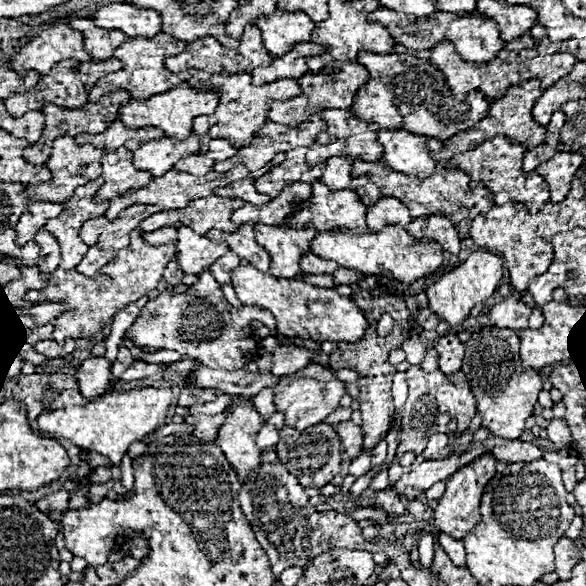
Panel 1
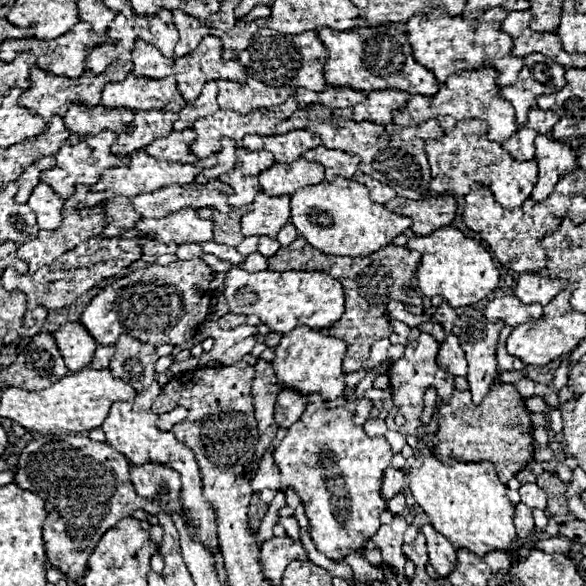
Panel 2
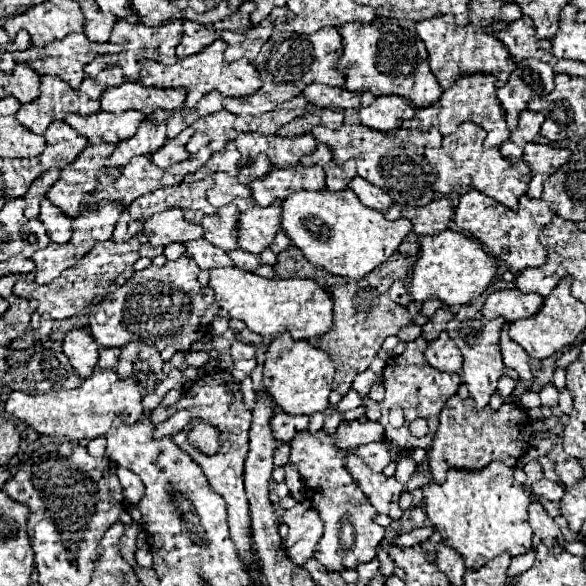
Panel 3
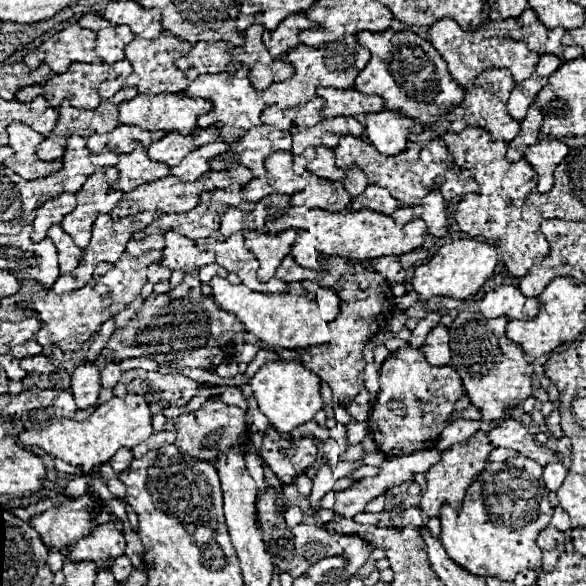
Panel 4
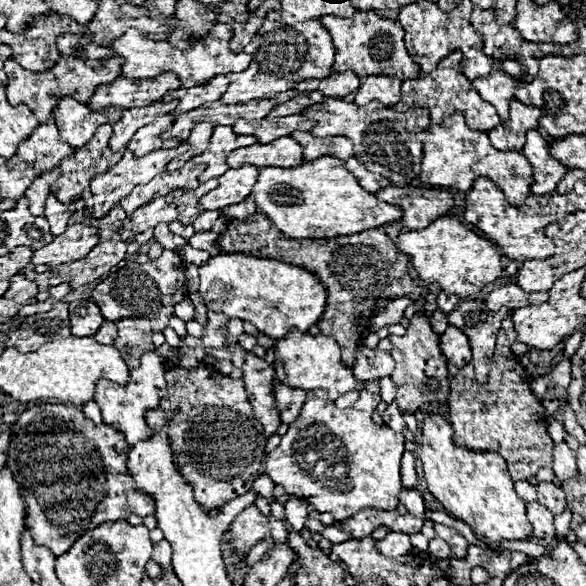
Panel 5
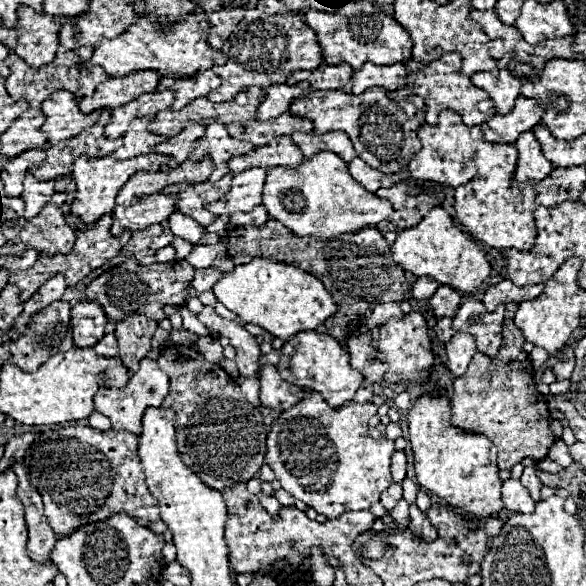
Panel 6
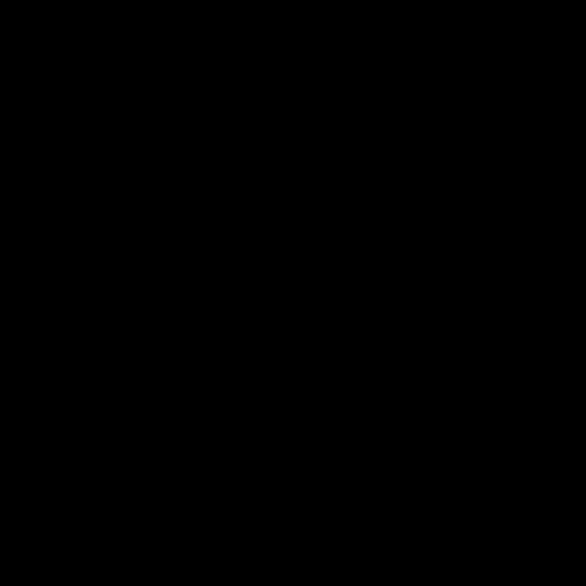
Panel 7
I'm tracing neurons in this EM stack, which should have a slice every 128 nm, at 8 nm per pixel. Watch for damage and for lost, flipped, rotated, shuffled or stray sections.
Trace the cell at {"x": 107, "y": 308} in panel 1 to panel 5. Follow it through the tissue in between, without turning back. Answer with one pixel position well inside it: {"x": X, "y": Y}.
{"x": 105, "y": 256}

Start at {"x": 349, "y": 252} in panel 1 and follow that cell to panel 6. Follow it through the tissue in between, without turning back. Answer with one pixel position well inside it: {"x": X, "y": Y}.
{"x": 319, "y": 198}

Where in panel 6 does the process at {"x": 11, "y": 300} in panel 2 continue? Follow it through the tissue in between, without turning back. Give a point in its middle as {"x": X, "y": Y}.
{"x": 0, "y": 318}

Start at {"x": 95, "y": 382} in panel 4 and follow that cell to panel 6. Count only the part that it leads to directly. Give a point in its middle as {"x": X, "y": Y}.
{"x": 88, "y": 319}

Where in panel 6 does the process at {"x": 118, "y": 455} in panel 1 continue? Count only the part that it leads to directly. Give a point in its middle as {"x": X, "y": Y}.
{"x": 62, "y": 391}

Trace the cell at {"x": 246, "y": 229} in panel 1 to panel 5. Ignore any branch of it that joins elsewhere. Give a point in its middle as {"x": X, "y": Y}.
{"x": 188, "y": 203}

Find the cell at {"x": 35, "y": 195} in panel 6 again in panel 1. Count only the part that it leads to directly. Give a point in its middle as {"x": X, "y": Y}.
{"x": 73, "y": 248}

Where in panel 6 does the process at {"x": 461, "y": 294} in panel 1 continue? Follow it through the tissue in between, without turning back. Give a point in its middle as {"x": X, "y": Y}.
{"x": 436, "y": 248}

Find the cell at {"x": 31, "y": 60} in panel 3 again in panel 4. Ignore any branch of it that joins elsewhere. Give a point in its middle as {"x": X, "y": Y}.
{"x": 80, "y": 85}

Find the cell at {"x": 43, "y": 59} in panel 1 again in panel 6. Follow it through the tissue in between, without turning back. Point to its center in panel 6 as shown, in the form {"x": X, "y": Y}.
{"x": 2, "y": 0}

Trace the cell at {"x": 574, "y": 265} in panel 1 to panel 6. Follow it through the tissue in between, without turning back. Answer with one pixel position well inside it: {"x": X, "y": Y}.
{"x": 572, "y": 230}

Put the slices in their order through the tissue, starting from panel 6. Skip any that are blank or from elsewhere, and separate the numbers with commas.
6, 5, 2, 3, 4, 1

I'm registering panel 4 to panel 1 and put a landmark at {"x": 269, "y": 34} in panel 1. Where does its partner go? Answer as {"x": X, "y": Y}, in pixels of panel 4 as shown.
{"x": 274, "y": 16}

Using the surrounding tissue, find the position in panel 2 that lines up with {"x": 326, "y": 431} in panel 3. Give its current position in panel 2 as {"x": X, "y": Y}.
{"x": 329, "y": 423}

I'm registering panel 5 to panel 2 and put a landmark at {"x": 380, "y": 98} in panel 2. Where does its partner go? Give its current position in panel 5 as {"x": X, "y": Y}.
{"x": 381, "y": 92}

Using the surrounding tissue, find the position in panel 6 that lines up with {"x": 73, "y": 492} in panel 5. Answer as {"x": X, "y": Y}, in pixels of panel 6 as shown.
{"x": 81, "y": 497}

